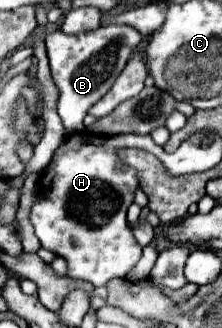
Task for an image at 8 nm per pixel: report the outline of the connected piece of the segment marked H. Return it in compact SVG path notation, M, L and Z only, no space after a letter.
M81 133L69 135L53 153L51 163L47 167L47 175L43 171L39 179L39 197L41 201L35 201L29 213L29 221L35 229L37 239L41 241L41 247L53 251L55 255L63 257L69 263L69 277L83 279L93 283L95 287L103 287L107 281L115 277L125 277L127 271L139 261L141 257L141 245L135 241L131 227L127 223L127 207L133 203L133 195L139 187L137 173L131 167L125 167L115 151L117 147L135 147L143 151L153 151L159 155L163 149L153 143L149 135L93 135L85 133L81 141Z

